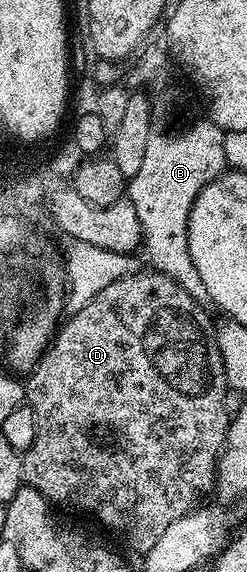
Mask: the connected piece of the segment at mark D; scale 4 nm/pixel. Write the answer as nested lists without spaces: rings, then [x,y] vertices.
[[[134,272],[115,284],[107,284],[91,304],[72,311],[60,323],[53,340],[46,348],[38,364],[27,375],[25,402],[27,410],[33,413],[33,439],[21,454],[21,480],[24,485],[35,488],[47,501],[61,506],[74,506],[85,514],[94,514],[113,534],[118,534],[137,556],[143,556],[155,548],[159,536],[169,525],[175,524],[184,514],[198,505],[197,497],[214,489],[217,461],[225,449],[225,438],[231,419],[230,411],[225,411],[225,365],[217,347],[214,323],[209,323],[210,315],[202,310],[179,284],[170,276],[148,272]]]

